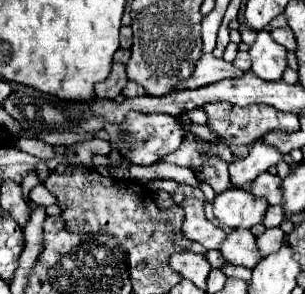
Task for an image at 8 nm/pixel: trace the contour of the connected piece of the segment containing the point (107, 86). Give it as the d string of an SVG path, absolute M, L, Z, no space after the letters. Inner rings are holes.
M113 62L110 77L108 77L106 81L102 81L102 83L96 85L96 97L113 100L116 96L121 94L122 89L126 87L126 83L118 83L120 75L126 75L125 65Z

